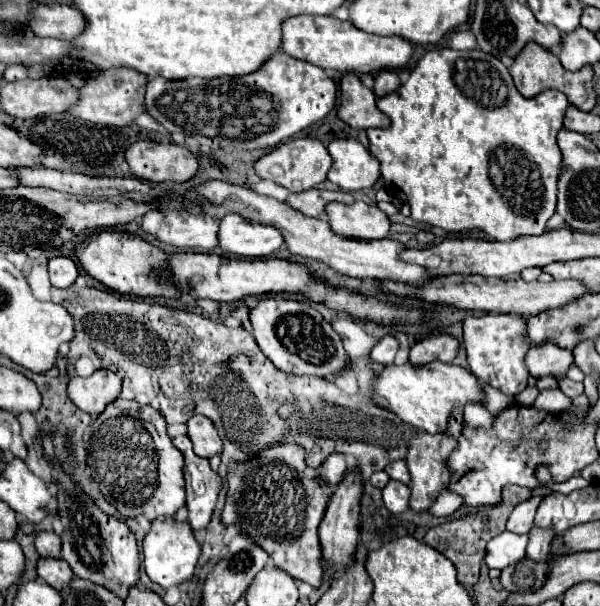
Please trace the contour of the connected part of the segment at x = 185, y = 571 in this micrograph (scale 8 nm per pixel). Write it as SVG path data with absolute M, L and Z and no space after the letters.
M172 518L156 520L156 522L152 522L150 532L144 536L142 556L144 556L142 564L144 564L148 578L152 582L158 582L164 588L170 588L170 586L178 586L192 578L198 556L200 556L200 544L196 542L188 522L176 522Z

